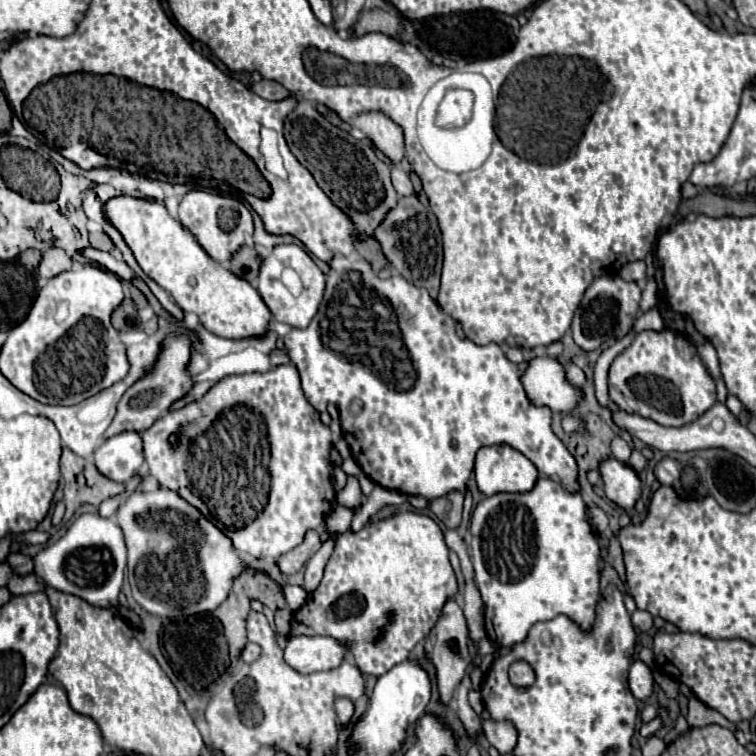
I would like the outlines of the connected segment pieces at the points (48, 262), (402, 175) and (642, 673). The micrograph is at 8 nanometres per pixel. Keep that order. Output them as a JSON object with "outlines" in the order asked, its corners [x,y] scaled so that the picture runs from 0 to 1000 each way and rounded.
{"outlines":[[[[71,327],[71,329],[63,329],[56,335],[56,345],[53,345],[48,361],[56,369],[66,369],[82,358],[90,358],[93,353],[95,353],[95,343],[82,329]]],[[[519,221],[519,242],[521,242],[521,250],[526,253],[529,261],[540,261],[548,255],[548,247],[545,247],[545,239],[540,234],[540,229],[529,221]]],[[[844,872],[836,877],[833,882],[833,893],[831,893],[831,906],[833,906],[833,914],[841,925],[857,925],[862,919],[862,906],[865,906],[865,898],[862,898],[862,890],[860,885]]]]}

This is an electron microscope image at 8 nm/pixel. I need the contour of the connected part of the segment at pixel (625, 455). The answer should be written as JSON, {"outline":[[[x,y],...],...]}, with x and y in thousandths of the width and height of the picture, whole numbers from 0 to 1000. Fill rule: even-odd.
{"outline":[[[815,575],[815,578],[810,581],[810,599],[812,599],[812,604],[820,607],[823,612],[831,612],[831,607],[833,607],[833,591],[831,591],[831,586],[828,586],[820,575]]]}

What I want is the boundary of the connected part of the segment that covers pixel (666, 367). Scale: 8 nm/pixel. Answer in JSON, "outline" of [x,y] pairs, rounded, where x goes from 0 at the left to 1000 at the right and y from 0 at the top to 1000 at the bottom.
{"outline":[[[847,438],[841,443],[841,448],[836,451],[836,456],[831,462],[825,462],[823,470],[817,470],[812,475],[812,480],[807,483],[804,491],[804,512],[807,512],[807,525],[810,530],[817,533],[817,528],[823,528],[823,536],[828,546],[844,546],[854,554],[862,554],[873,562],[881,565],[902,565],[910,562],[915,557],[921,557],[929,546],[934,546],[944,530],[947,530],[947,509],[944,501],[937,496],[937,491],[931,488],[918,456],[913,456],[907,448],[902,448],[899,443],[894,443],[892,438]]]}

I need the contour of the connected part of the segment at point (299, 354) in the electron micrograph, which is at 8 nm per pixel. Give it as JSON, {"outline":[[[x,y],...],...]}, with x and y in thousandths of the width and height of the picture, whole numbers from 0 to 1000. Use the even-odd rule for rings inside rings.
{"outline":[[[442,340],[421,414],[405,435],[386,435],[376,446],[376,462],[397,491],[407,533],[415,541],[434,533],[447,538],[466,604],[495,639],[511,647],[558,655],[566,663],[590,657],[598,649],[616,652],[632,594],[667,586],[696,602],[714,623],[714,631],[743,636],[754,652],[767,649],[762,607],[728,567],[730,544],[706,536],[690,515],[696,478],[672,478],[659,454],[635,459],[608,448],[601,438],[601,422],[582,409],[563,382],[542,377],[529,364],[503,369],[484,343]],[[526,406],[534,406],[532,425]]]}

